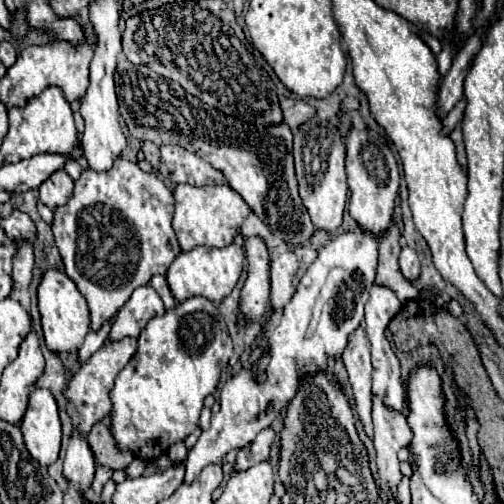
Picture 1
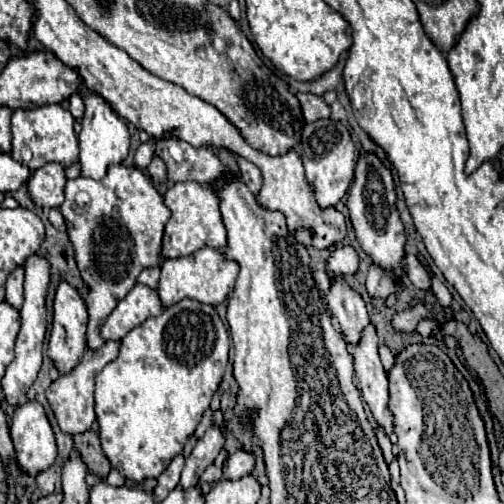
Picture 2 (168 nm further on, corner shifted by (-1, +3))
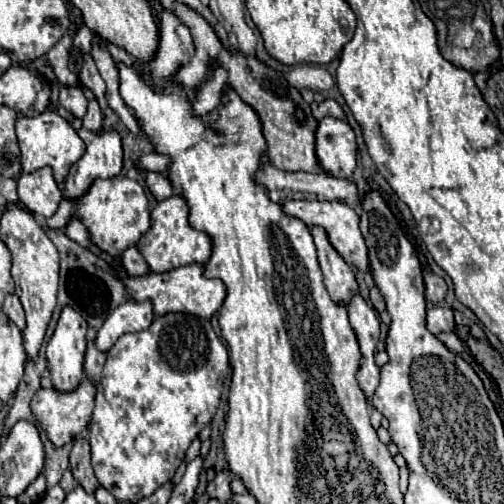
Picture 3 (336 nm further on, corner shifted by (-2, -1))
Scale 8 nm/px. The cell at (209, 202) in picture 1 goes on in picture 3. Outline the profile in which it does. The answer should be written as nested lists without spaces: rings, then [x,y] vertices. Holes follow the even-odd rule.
[[[173,195],[169,199],[159,201],[157,207],[151,211],[151,229],[141,235],[137,249],[153,273],[165,273],[191,263],[197,265],[207,263],[207,257],[211,255],[211,239],[205,233],[195,231],[189,225],[187,217],[189,217],[189,209],[181,195]]]

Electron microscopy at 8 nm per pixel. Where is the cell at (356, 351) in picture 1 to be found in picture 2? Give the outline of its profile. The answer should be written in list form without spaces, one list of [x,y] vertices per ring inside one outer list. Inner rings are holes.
[[[336,281],[326,295],[328,307],[336,317],[346,343],[358,345],[362,339],[362,331],[370,325],[370,317],[366,313],[362,297],[344,281]]]

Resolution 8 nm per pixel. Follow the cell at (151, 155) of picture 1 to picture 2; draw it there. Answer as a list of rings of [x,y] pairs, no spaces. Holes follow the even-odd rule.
[[[158,155],[152,157],[152,163],[148,165],[148,173],[152,175],[154,181],[164,181],[166,179],[166,165]]]

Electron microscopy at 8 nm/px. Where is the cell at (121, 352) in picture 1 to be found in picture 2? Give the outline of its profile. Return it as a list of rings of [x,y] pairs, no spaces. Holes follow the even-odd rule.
[[[106,341],[104,347],[100,349],[88,349],[82,359],[78,361],[78,365],[70,371],[60,375],[48,389],[46,389],[46,397],[54,409],[56,421],[60,425],[60,429],[64,433],[76,435],[76,433],[84,433],[92,427],[92,423],[96,421],[96,411],[94,411],[94,379],[96,375],[104,369],[104,365],[108,365],[110,361],[114,361],[120,353],[120,341]]]

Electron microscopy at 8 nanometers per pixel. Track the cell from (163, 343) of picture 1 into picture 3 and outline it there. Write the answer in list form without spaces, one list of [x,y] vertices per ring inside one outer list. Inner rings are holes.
[[[187,313],[155,317],[149,329],[119,337],[119,341],[107,351],[103,379],[97,387],[89,423],[91,465],[99,485],[113,493],[117,501],[137,503],[139,499],[153,495],[161,485],[169,483],[175,469],[183,463],[191,441],[213,419],[221,401],[221,377],[225,377],[227,369],[227,349],[211,329],[211,323]],[[141,433],[147,433],[153,439],[153,451],[149,455],[141,455],[135,449],[135,439]]]

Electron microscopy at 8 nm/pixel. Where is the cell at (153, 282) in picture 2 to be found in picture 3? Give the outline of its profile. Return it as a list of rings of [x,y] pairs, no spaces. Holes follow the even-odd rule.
[[[133,245],[123,251],[121,263],[123,263],[123,267],[127,269],[127,273],[131,273],[131,275],[145,275],[145,273],[149,271],[145,259],[139,255],[137,247],[133,247]]]

